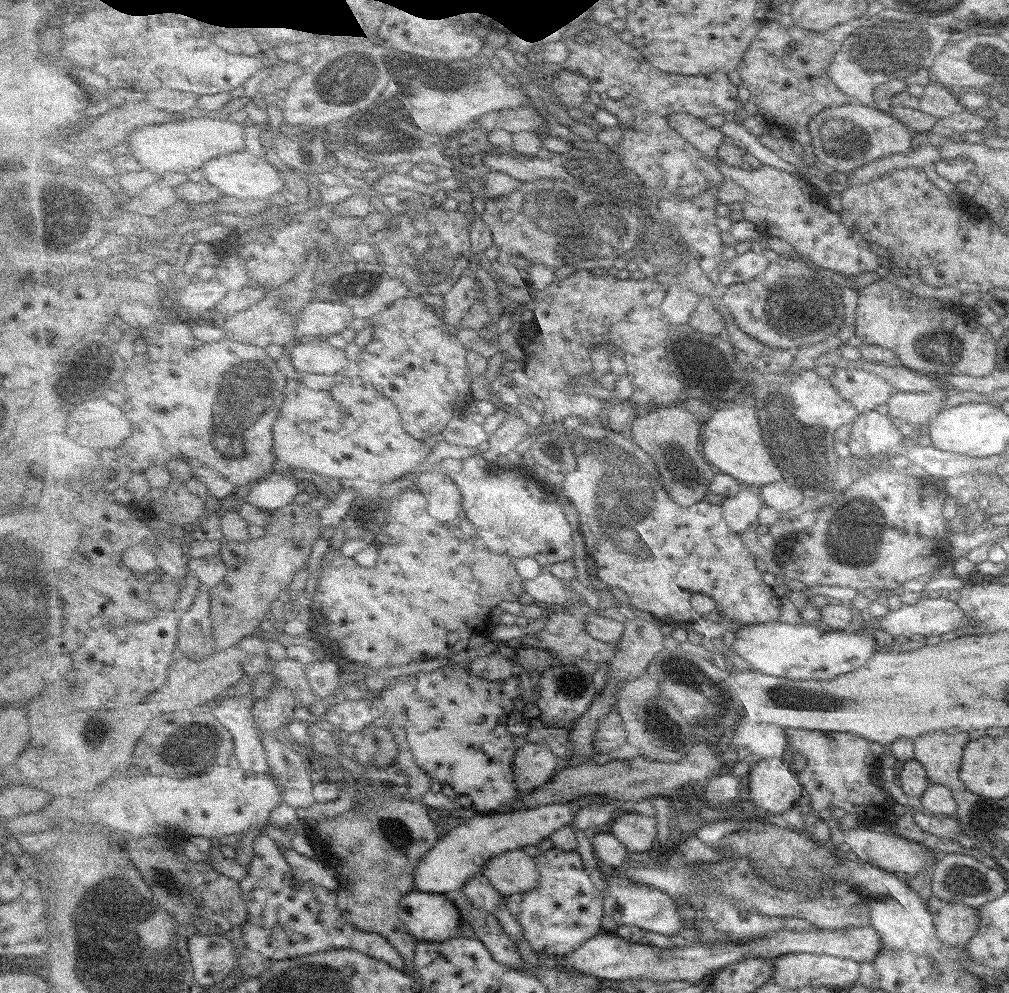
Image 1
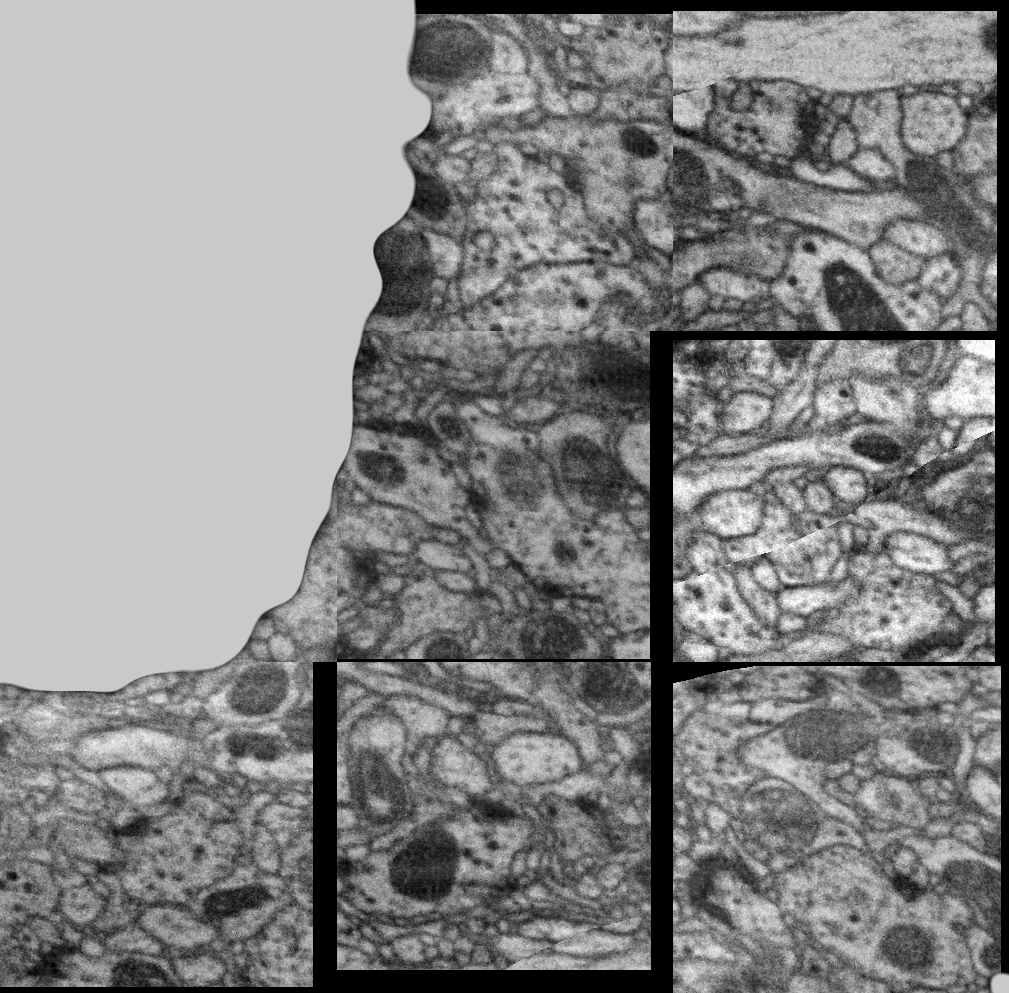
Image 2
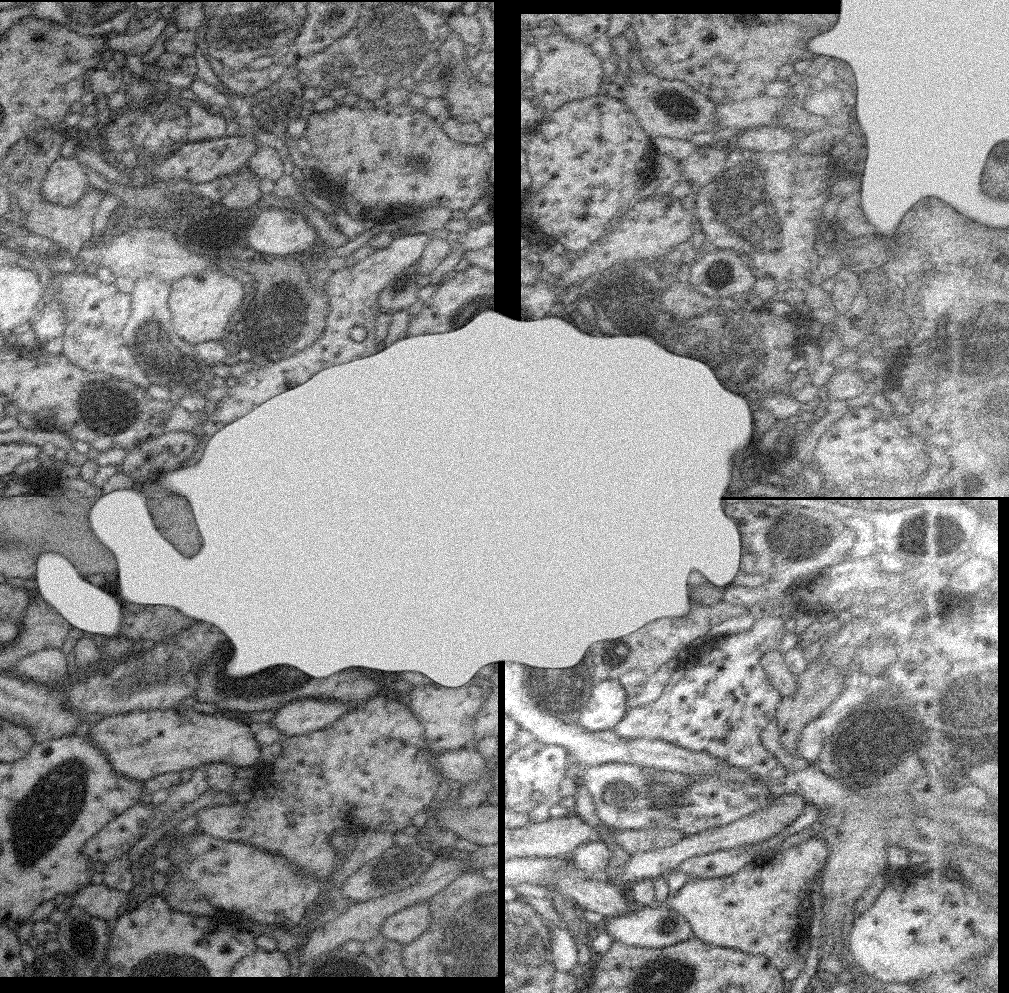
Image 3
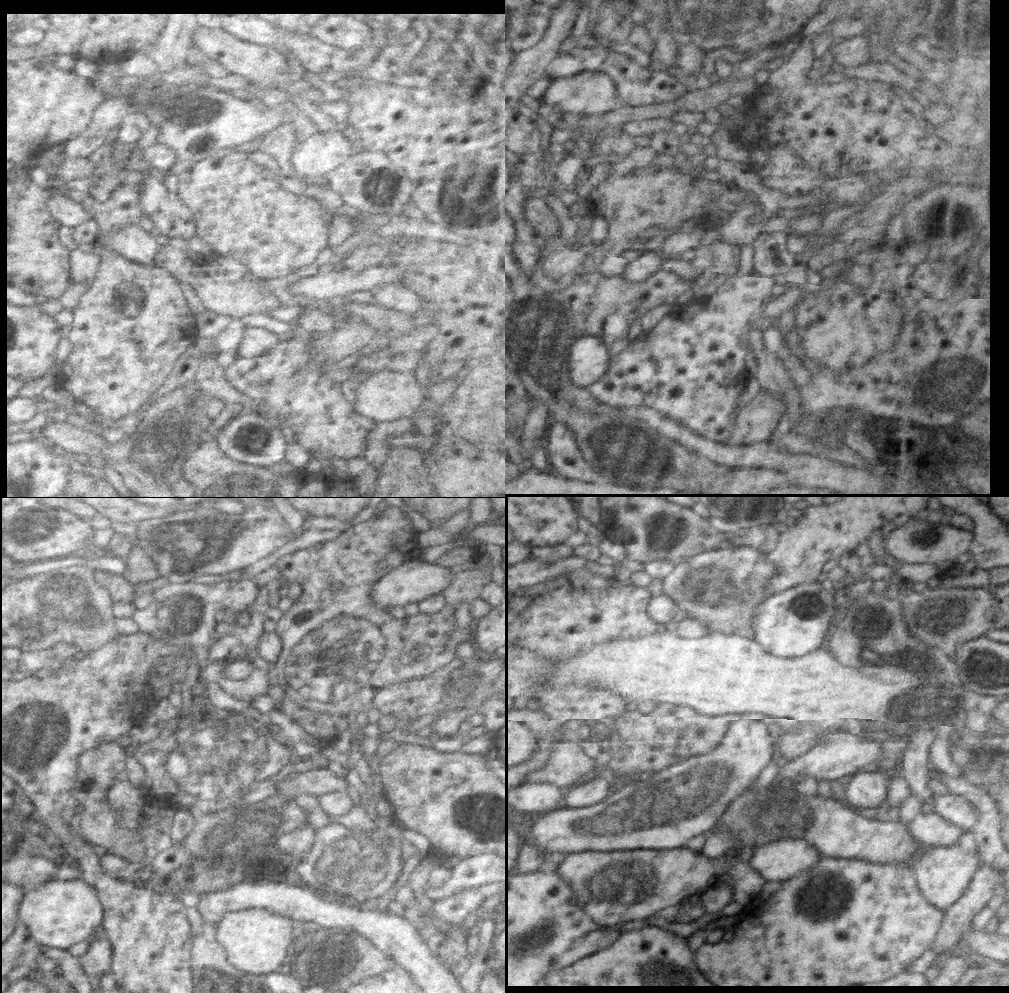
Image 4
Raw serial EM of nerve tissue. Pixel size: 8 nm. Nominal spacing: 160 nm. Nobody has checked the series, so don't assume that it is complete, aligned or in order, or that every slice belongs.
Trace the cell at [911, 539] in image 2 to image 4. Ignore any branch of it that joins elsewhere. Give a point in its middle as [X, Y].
[775, 862]

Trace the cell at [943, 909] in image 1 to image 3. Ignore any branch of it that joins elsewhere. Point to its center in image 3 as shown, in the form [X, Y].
[10, 742]

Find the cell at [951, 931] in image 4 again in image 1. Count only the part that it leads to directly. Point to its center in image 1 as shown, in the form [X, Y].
[480, 891]

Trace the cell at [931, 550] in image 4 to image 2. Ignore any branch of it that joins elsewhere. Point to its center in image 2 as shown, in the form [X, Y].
[437, 554]

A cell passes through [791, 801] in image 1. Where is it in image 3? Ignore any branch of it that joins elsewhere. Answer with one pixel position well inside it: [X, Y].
[158, 679]

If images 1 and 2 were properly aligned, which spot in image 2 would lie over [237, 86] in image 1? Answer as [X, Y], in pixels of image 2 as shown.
[145, 691]

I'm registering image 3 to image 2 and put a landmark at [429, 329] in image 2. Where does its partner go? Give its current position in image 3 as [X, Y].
[817, 813]

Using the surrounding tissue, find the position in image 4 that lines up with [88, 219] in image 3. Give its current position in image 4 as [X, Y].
[152, 839]

